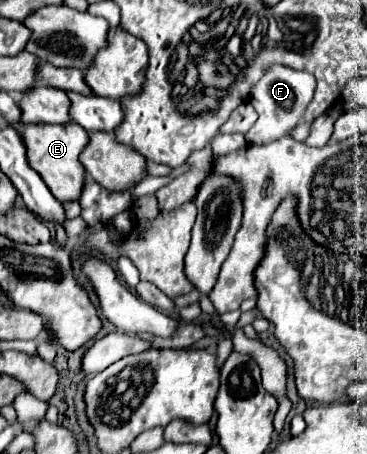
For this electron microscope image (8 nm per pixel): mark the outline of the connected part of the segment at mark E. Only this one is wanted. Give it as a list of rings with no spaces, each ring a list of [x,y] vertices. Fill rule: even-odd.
[[[70,122],[68,126],[22,126],[20,124],[16,126],[16,130],[24,134],[30,166],[40,172],[40,176],[44,178],[50,192],[58,198],[58,202],[78,200],[86,178],[86,170],[78,156],[88,144],[88,132],[76,122]]]

